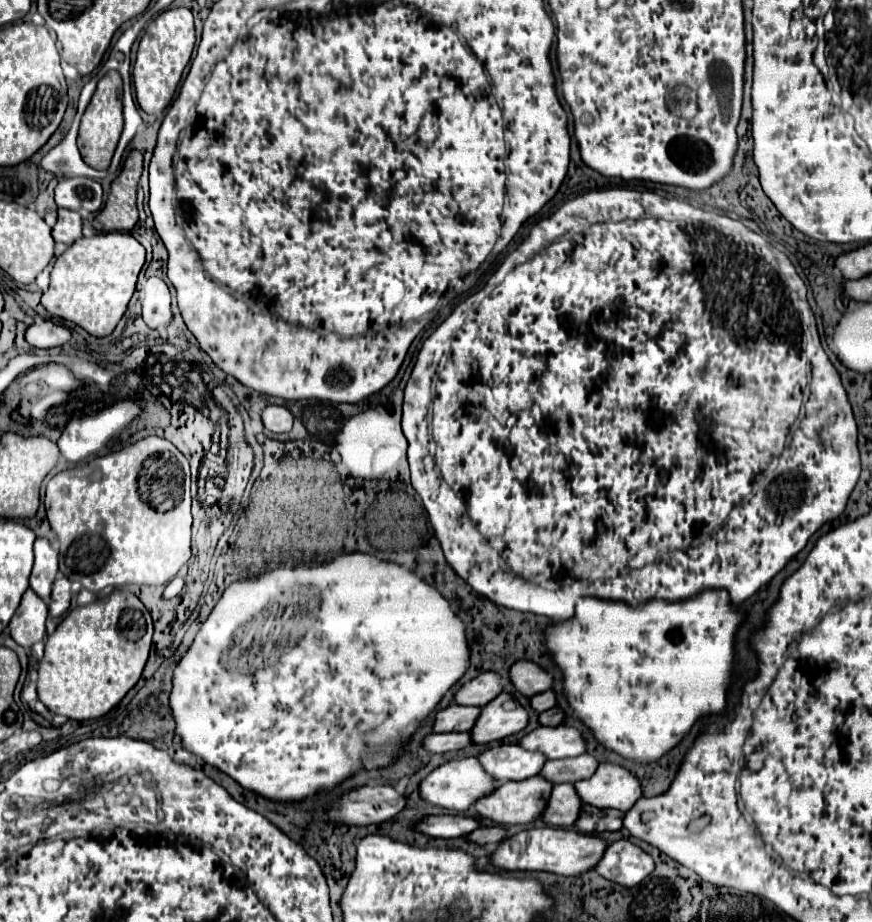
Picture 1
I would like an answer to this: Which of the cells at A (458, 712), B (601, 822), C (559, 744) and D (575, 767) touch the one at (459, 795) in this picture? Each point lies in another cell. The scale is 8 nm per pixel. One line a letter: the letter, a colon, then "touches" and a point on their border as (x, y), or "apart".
A: apart
B: apart
C: apart
D: apart

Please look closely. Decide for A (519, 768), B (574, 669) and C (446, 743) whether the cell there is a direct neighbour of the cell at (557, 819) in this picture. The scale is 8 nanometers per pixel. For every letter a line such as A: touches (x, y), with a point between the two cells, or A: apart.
A: apart
B: apart
C: apart

